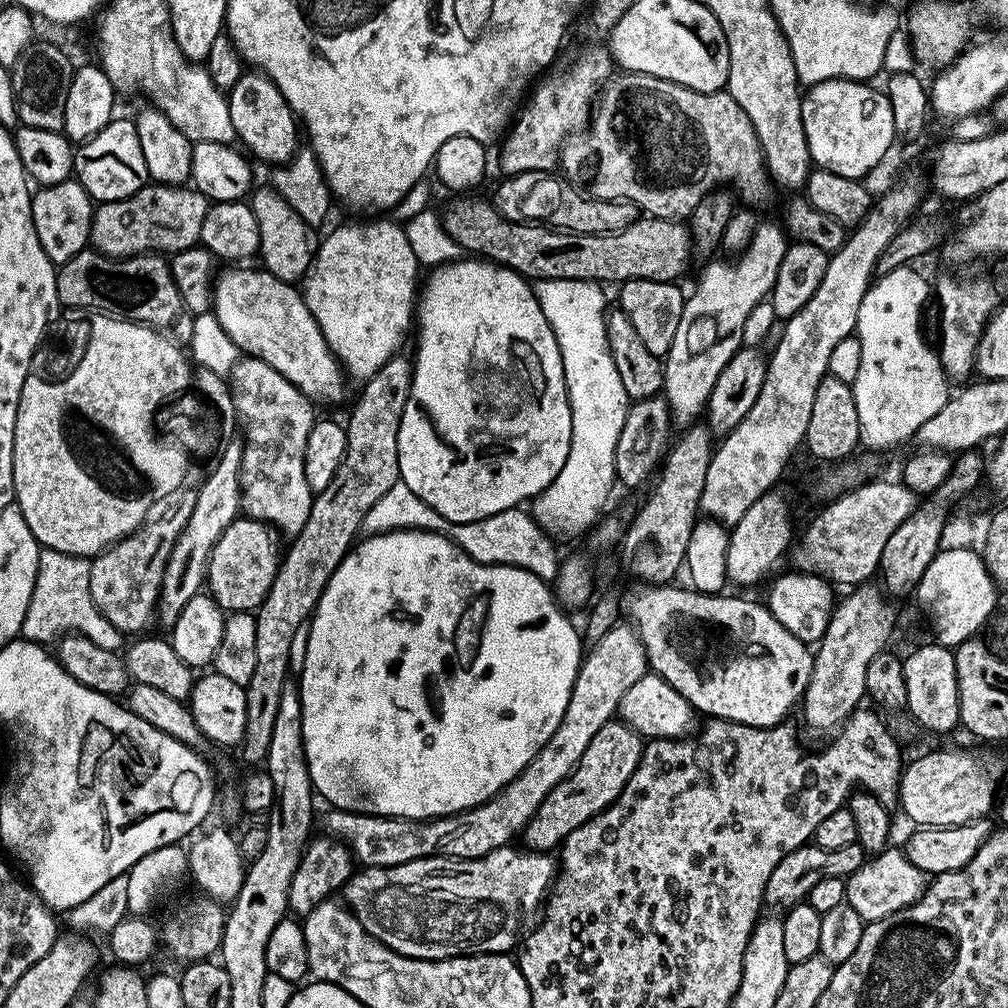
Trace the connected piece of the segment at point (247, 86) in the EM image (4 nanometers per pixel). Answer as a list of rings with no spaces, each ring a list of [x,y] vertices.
[[[248,70],[238,78],[238,82],[234,82],[227,97],[230,122],[234,122],[236,140],[244,143],[243,147],[253,157],[256,155],[258,159],[265,160],[268,166],[288,164],[298,149],[298,117],[293,114],[286,98],[282,98],[282,90],[278,90],[278,86],[274,86],[274,82],[263,72]]]

